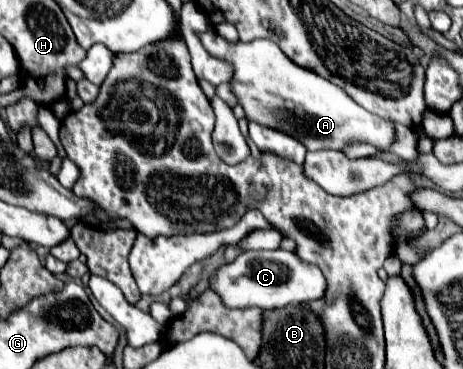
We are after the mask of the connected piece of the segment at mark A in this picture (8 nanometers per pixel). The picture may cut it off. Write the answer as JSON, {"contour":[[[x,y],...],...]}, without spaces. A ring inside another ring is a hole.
{"contour":[[[213,29],[197,33],[197,37],[209,55],[233,67],[233,79],[229,85],[237,103],[245,109],[247,121],[275,127],[299,139],[307,151],[343,151],[353,143],[369,143],[383,153],[397,139],[397,131],[391,121],[379,119],[379,115],[365,111],[341,87],[335,87],[335,83],[329,79],[323,79],[321,75],[315,75],[315,71],[307,71],[305,67],[299,67],[287,59],[287,55],[283,55],[283,51],[271,39],[231,43]]]}

